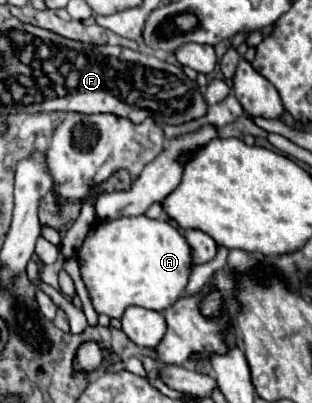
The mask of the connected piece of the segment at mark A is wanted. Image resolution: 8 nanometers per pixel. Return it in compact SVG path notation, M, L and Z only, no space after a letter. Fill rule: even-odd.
M145 215L123 217L117 221L91 227L83 245L77 251L77 259L79 259L81 275L95 311L105 313L109 317L117 317L117 319L123 315L123 309L129 305L139 305L153 311L163 311L171 307L185 293L189 275L193 271L191 247L187 239L179 233L179 229L173 227L169 221L149 219Z

